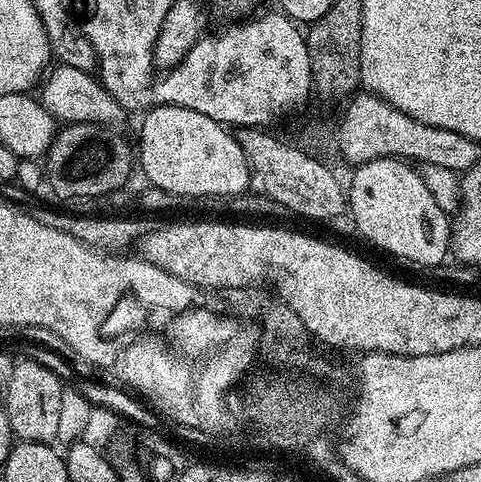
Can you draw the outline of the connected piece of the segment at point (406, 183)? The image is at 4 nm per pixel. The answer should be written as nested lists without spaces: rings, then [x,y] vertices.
[[[375,159],[374,161],[370,161],[369,163],[361,163],[359,166],[355,168],[356,171],[352,175],[352,184],[349,182],[346,187],[346,203],[347,206],[350,208],[350,215],[352,211],[352,219],[354,222],[356,222],[356,227],[358,230],[361,231],[362,234],[365,235],[366,238],[369,239],[370,242],[373,243],[374,246],[376,247],[381,247],[382,250],[384,251],[389,251],[390,254],[392,255],[397,255],[398,258],[400,259],[405,259],[406,262],[408,263],[421,263],[422,266],[424,267],[436,267],[439,265],[440,262],[443,261],[444,258],[447,257],[447,255],[450,255],[450,215],[449,212],[443,211],[442,209],[438,209],[438,204],[435,203],[434,201],[434,193],[430,193],[430,189],[426,189],[426,181],[424,180],[423,177],[421,177],[419,170],[411,162],[405,161],[403,159]]]

